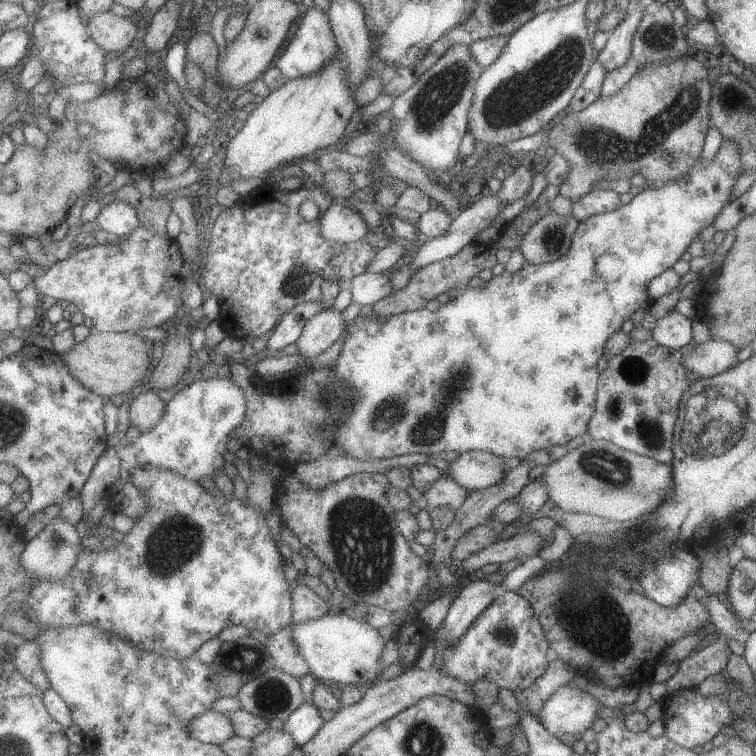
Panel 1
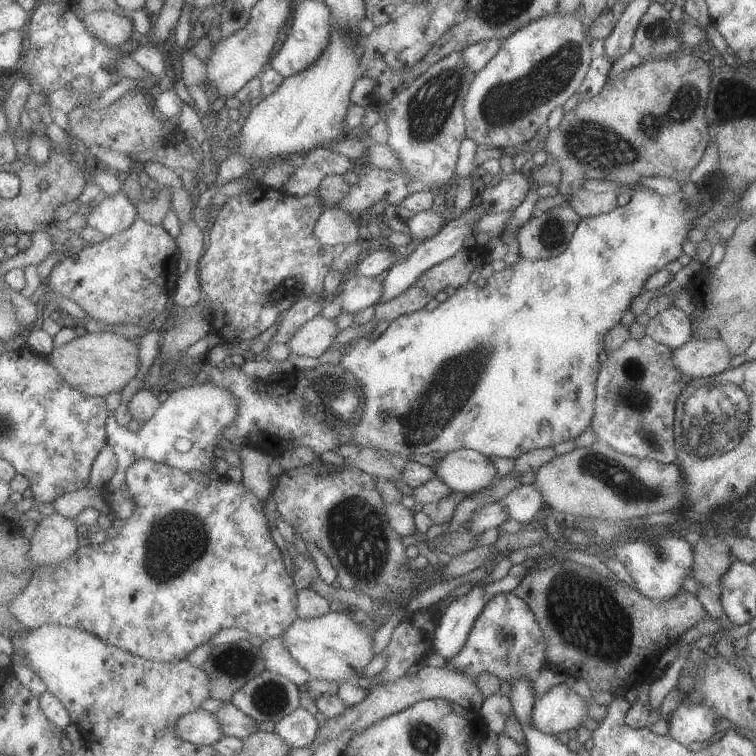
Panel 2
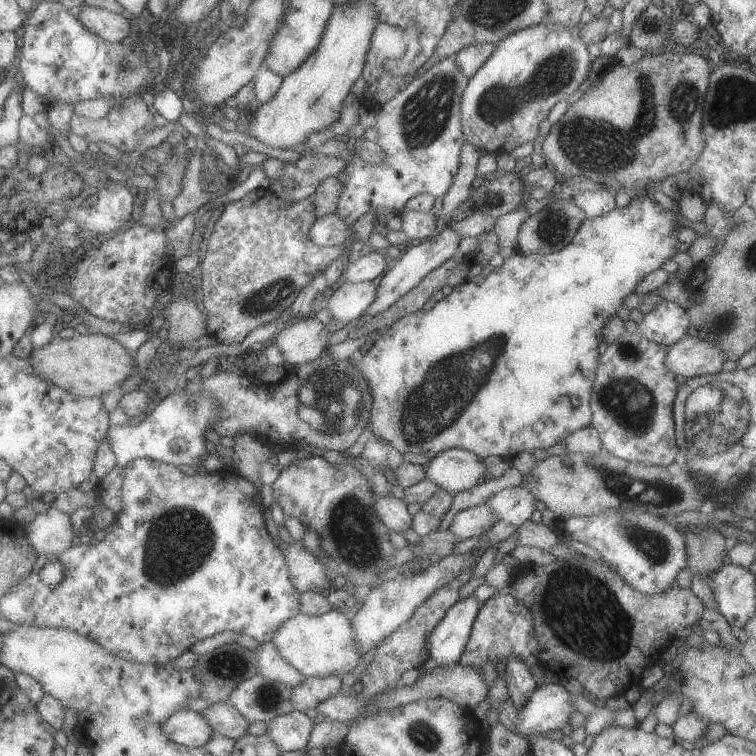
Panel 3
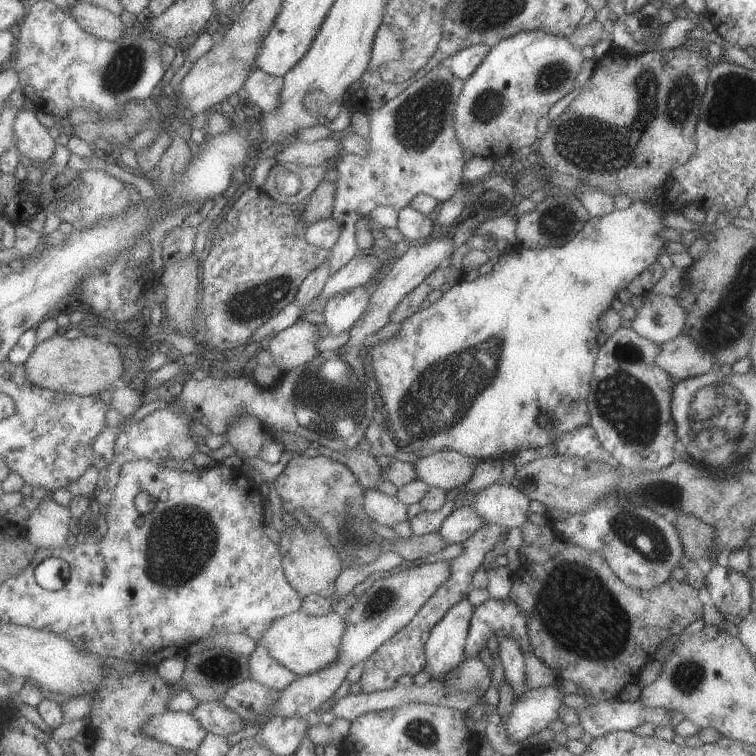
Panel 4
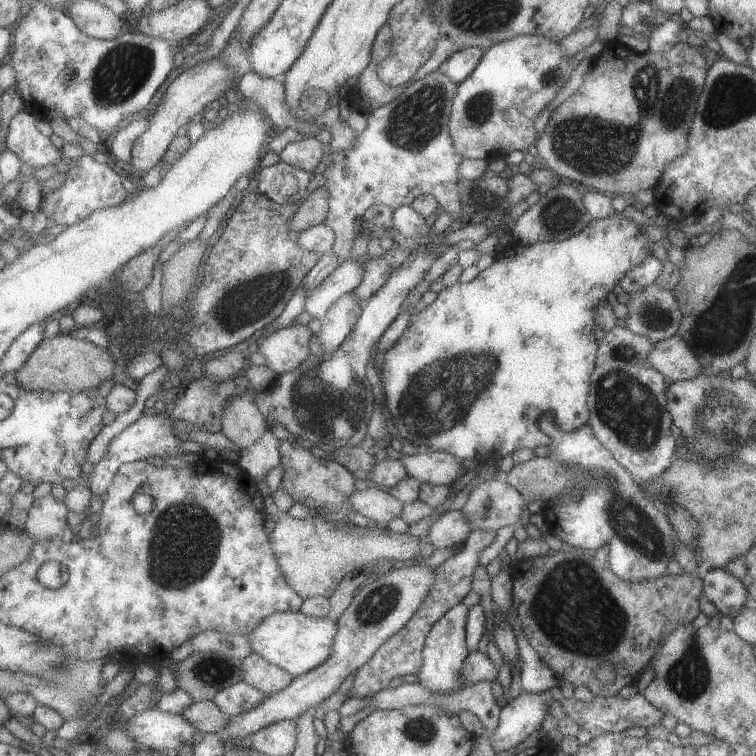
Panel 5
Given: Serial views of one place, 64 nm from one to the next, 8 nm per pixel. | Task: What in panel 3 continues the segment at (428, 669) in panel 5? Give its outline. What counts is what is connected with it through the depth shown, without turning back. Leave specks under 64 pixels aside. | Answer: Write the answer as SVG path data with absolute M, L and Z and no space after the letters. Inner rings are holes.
M473 594L466 599L459 599L459 602L447 611L446 618L443 618L442 622L435 627L430 638L430 653L431 658L437 662L437 666L460 662L460 658L471 640L474 622L479 616L481 607L480 600Z

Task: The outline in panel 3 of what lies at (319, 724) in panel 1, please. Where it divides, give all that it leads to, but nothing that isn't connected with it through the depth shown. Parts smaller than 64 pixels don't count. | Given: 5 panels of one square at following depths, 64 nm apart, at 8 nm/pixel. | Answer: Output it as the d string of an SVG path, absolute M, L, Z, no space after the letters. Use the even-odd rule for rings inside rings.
M293 711L277 717L269 723L267 734L282 748L282 752L290 750L306 750L311 740L311 732L315 722L301 711Z

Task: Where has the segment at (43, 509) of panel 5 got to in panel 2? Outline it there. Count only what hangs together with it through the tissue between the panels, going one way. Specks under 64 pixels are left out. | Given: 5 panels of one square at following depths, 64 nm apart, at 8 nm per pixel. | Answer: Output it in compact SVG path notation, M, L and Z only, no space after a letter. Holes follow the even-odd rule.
M57 512L43 516L31 539L30 559L37 565L59 565L79 550L79 532L75 519Z

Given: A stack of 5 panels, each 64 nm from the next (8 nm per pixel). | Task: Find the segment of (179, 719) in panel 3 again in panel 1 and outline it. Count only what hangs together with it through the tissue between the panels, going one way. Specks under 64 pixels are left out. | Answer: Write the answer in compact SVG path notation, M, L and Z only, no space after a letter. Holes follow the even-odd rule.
M209 711L191 721L191 734L204 743L222 745L236 734L235 725L228 714Z

